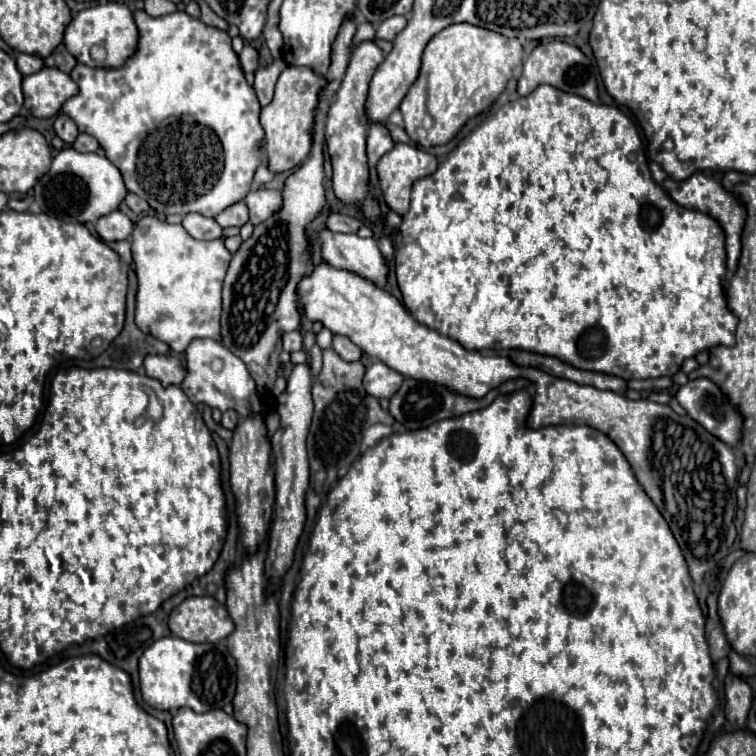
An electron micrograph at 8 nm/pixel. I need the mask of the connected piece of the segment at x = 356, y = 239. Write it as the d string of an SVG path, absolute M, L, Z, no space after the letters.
M322 228L318 236L322 242L322 258L328 264L352 270L376 284L386 280L388 268L374 238L330 232L328 228Z

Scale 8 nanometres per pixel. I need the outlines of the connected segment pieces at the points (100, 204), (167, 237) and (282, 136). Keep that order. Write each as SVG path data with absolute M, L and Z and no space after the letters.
M66 146L54 160L50 170L34 186L34 200L40 210L52 218L64 222L98 222L98 218L118 210L120 202L126 198L128 190L124 186L122 174L106 158L98 154L82 154L72 146Z
M144 216L136 222L132 232L132 258L138 274L136 296L136 324L142 332L166 342L174 352L184 352L190 340L210 338L220 340L220 314L222 314L222 282L232 254L226 250L222 238L218 240L194 240L186 234L182 224L160 222L154 216Z
M286 66L278 78L274 100L262 108L260 122L266 132L266 152L272 172L286 172L300 166L310 154L314 142L314 116L318 100L326 88L326 78L306 66Z

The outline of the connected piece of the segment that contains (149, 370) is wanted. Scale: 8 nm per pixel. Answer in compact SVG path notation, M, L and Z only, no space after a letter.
M162 354L162 356L146 356L144 358L144 370L150 378L160 380L164 386L172 386L172 384L182 384L184 376L186 376L186 368L182 366L182 362L172 356L172 354Z

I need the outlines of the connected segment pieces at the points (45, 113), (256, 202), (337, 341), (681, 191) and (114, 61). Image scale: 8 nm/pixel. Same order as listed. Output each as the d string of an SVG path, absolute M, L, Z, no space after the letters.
M42 68L22 82L24 110L36 118L54 118L70 96L78 94L76 82L58 68Z
M252 190L246 198L244 198L246 206L250 208L250 222L262 224L264 220L268 220L274 212L278 212L278 208L282 208L282 192L280 190Z
M334 336L334 340L332 340L332 348L334 348L334 352L340 356L340 358L344 358L344 360L348 360L348 362L354 362L354 360L360 360L360 356L362 356L362 350L356 346L356 344L352 344L346 336Z
M696 172L688 180L682 180L682 182L674 182L672 178L666 178L662 186L664 186L666 194L676 204L680 204L684 208L700 210L700 212L712 216L714 220L718 220L718 224L724 228L724 234L726 234L726 256L728 256L726 262L728 262L728 270L734 272L736 264L738 264L738 258L740 258L740 234L742 234L742 228L744 228L744 220L746 220L744 208L716 180L712 180L710 176L706 176L702 172Z
M108 2L80 10L66 28L64 44L80 64L90 68L122 68L122 64L126 64L126 60L138 50L138 28L134 24L134 14L122 2Z

